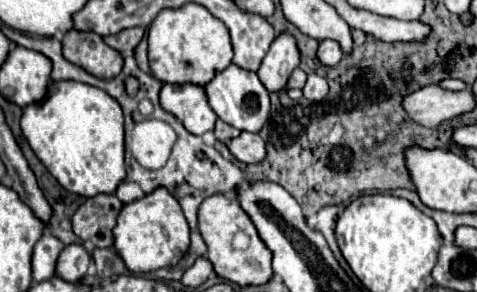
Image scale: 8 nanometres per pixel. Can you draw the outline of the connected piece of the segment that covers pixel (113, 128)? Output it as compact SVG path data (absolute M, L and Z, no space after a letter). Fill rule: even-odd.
M50 82L46 96L22 112L22 134L34 154L64 190L80 196L114 194L126 178L124 114L120 104L100 88L84 82Z

